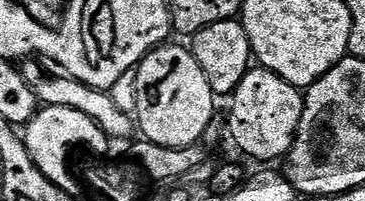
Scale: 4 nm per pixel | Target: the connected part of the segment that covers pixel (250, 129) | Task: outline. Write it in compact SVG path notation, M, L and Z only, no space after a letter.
M253 68L247 76L243 76L243 80L239 84L237 91L231 96L233 107L229 110L229 130L227 126L227 134L233 137L233 142L246 154L249 158L261 162L257 164L273 164L276 158L284 159L289 153L289 149L293 147L293 141L297 135L299 128L299 120L303 116L303 108L305 107L305 99L302 91L296 86L287 84L287 80L283 80L275 72L264 68Z

